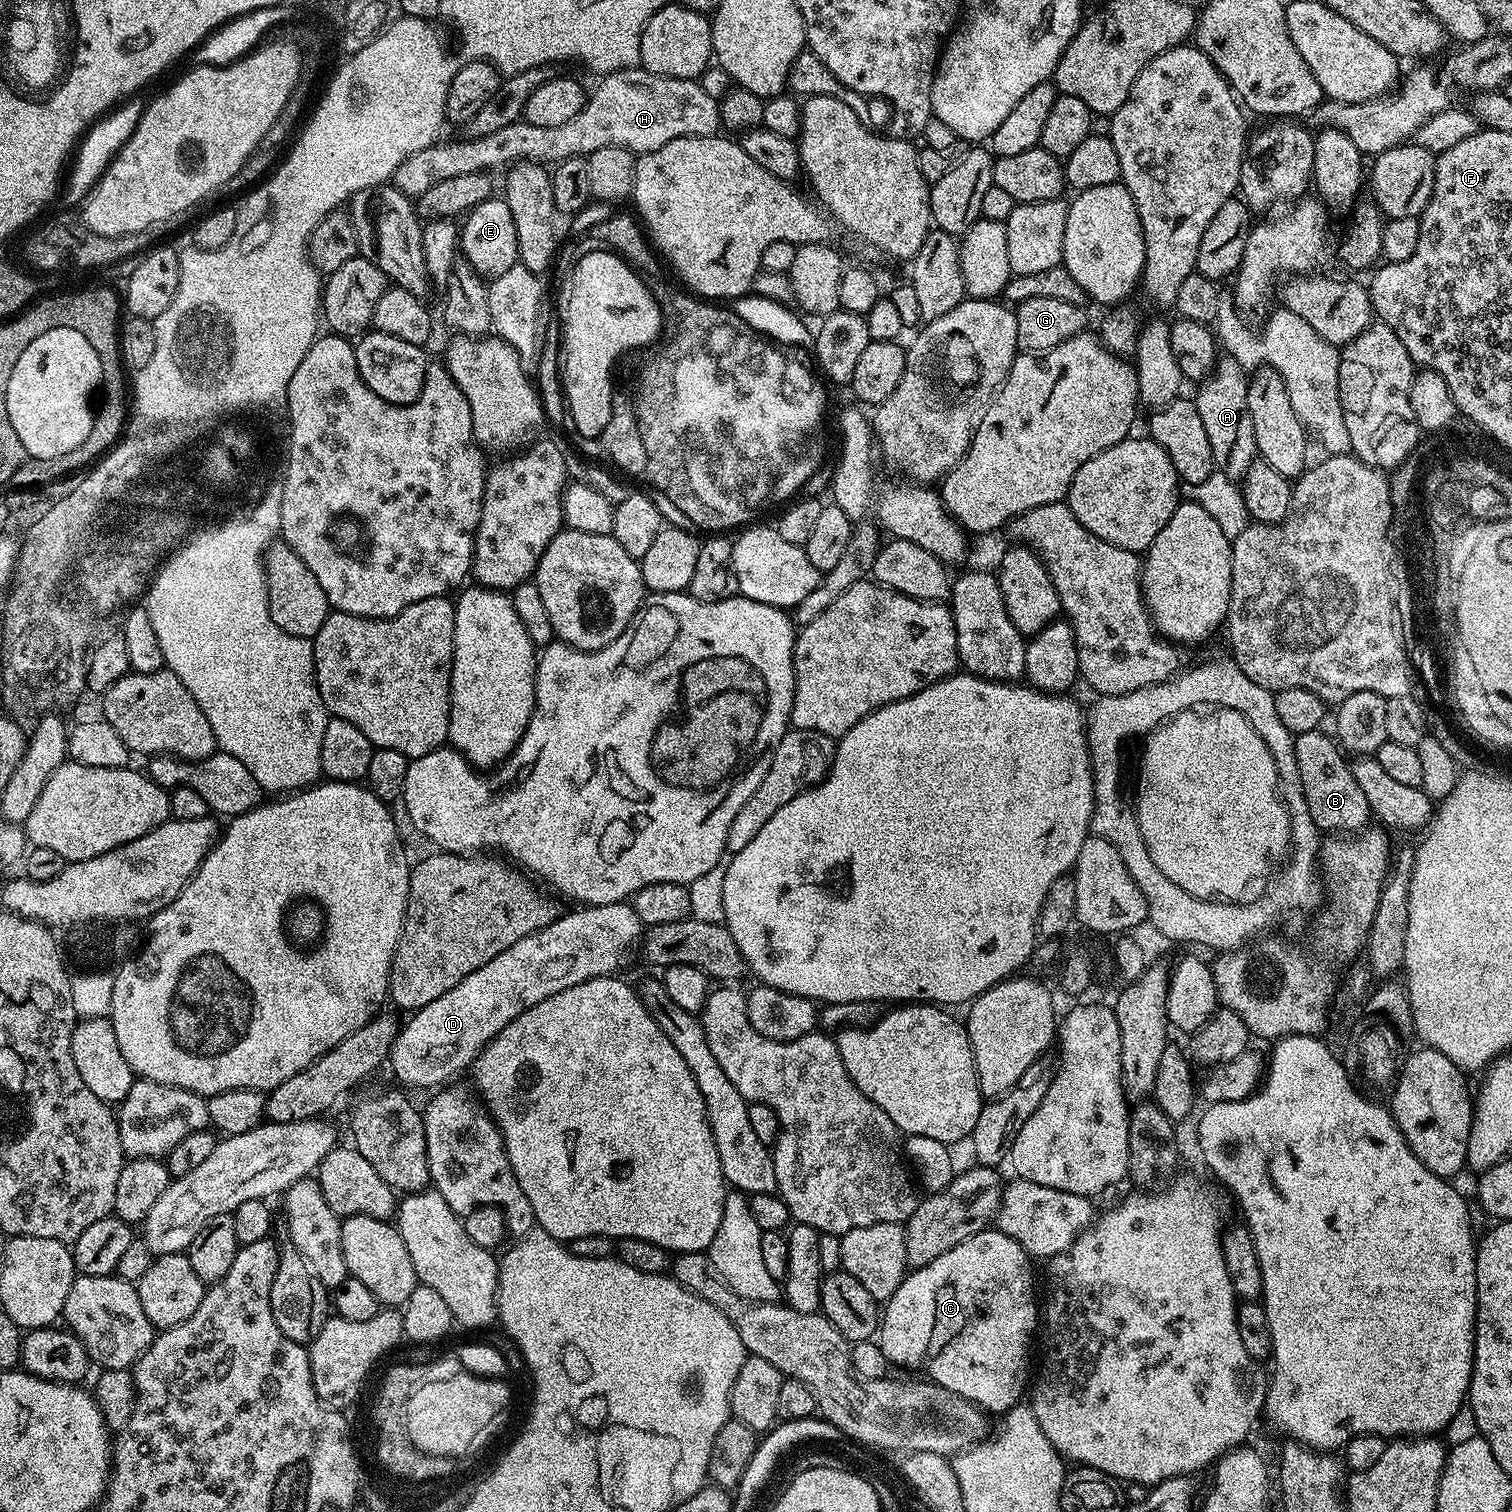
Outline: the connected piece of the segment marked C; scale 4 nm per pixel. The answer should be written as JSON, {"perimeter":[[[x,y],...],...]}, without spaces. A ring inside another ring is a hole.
{"perimeter":[[[989,1226],[946,1254],[938,1254],[934,1262],[911,1269],[882,1308],[878,1343],[889,1365],[925,1372],[931,1383],[973,1401],[985,1413],[1007,1414],[1021,1403],[1020,1395],[1025,1395],[1030,1384],[1028,1339],[1038,1328],[1038,1292],[1036,1296],[1031,1263],[1028,1252],[1014,1238]]]}

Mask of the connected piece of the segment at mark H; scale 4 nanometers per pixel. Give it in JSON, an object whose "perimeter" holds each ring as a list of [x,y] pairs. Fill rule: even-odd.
{"perimeter":[[[639,66],[607,73],[601,80],[604,81],[593,92],[591,89],[584,109],[574,114],[570,122],[562,122],[562,126],[517,122],[494,130],[494,134],[452,140],[449,144],[437,142],[426,150],[418,150],[418,154],[410,154],[392,175],[391,183],[402,194],[418,198],[438,186],[438,182],[458,178],[458,174],[488,172],[524,161],[555,166],[575,156],[587,158],[594,150],[602,150],[602,146],[622,146],[634,154],[643,154],[674,142],[674,138],[715,136],[721,131],[718,100],[706,94],[695,80],[655,76]]]}

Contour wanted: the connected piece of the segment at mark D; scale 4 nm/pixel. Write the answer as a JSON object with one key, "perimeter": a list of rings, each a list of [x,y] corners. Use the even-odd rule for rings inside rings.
{"perimeter":[[[621,902],[618,904],[598,904],[595,906],[580,906],[575,909],[577,912],[565,911],[557,916],[556,921],[550,926],[539,928],[534,934],[530,934],[526,938],[522,938],[518,942],[514,942],[514,946],[510,946],[506,950],[502,950],[502,954],[498,954],[490,962],[486,962],[486,966],[478,966],[478,970],[474,970],[474,974],[466,974],[462,978],[462,982],[458,982],[458,986],[454,986],[450,990],[446,990],[446,994],[442,994],[442,998],[434,998],[434,1002],[430,1002],[426,1006],[415,1009],[411,1013],[412,1016],[408,1021],[403,1021],[402,1027],[396,1033],[396,1040],[392,1044],[390,1053],[390,1065],[392,1064],[392,1072],[396,1075],[396,1080],[405,1089],[408,1088],[432,1088],[443,1085],[451,1076],[456,1076],[460,1071],[467,1069],[475,1060],[476,1055],[486,1047],[486,1045],[498,1035],[506,1025],[514,1022],[514,1018],[518,1018],[518,1014],[525,1012],[530,1006],[538,1006],[538,1002],[542,1002],[546,998],[550,998],[550,994],[558,994],[562,990],[566,990],[575,984],[581,984],[587,980],[593,980],[599,976],[613,975],[624,964],[624,955],[631,950],[632,947],[637,947],[638,941],[642,936],[642,925],[638,914],[632,909],[631,903]]]}

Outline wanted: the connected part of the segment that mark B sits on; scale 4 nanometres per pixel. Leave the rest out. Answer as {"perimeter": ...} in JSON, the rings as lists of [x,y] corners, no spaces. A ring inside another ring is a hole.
{"perimeter":[[[1324,730],[1302,732],[1296,736],[1294,754],[1298,754],[1298,774],[1302,777],[1302,794],[1306,794],[1308,813],[1317,828],[1328,834],[1355,834],[1369,827],[1373,814],[1366,802],[1366,794],[1362,794],[1358,782],[1354,782],[1351,763],[1346,759],[1339,743],[1329,733],[1328,736]]]}

